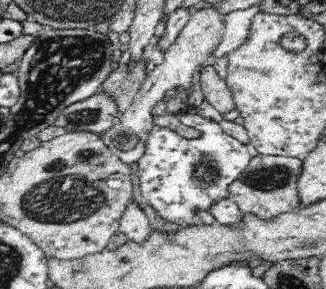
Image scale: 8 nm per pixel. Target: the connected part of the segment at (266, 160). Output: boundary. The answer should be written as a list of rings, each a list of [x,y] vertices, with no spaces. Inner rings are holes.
[[[283,155],[254,156],[248,168],[239,175],[229,188],[230,199],[243,213],[254,213],[261,219],[273,219],[277,215],[297,210],[300,205],[297,179],[302,170],[302,157],[285,157]]]

